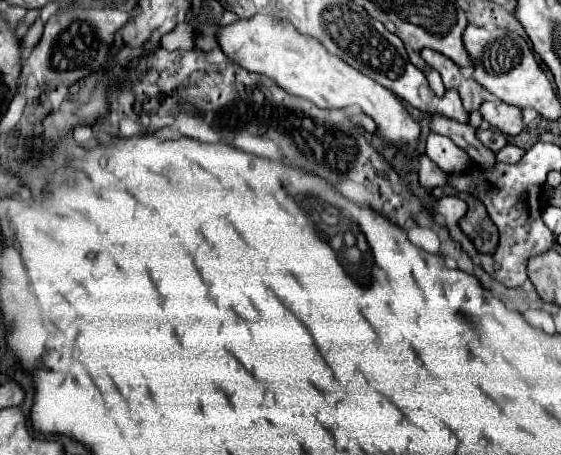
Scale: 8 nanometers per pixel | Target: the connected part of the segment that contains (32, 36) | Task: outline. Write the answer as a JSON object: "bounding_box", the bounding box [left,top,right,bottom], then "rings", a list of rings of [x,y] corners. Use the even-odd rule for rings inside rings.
{"bounding_box":[22,17,46,47],"rings":[[[40,17],[34,21],[34,25],[28,29],[28,33],[26,33],[24,39],[22,39],[22,47],[34,47],[34,45],[40,41],[42,31],[44,31],[44,23],[46,23],[46,21],[42,21]]]}

